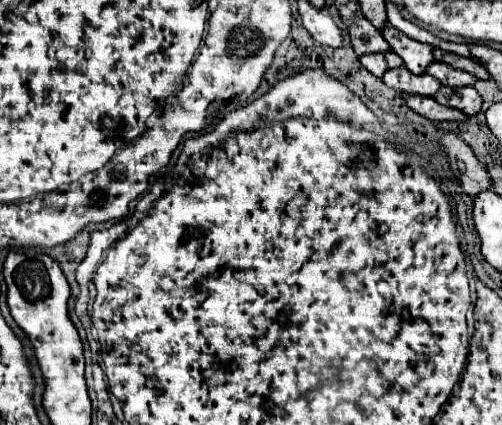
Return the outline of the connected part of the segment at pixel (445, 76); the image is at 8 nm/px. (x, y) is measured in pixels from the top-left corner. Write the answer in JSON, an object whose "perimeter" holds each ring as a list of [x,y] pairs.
{"perimeter":[[[434,61],[428,71],[432,77],[436,77],[440,83],[444,85],[450,85],[450,87],[462,87],[462,85],[474,85],[478,79],[474,75],[468,75],[466,71],[460,71],[460,69],[454,69],[454,67],[448,67],[448,63],[440,63],[440,61]]]}

